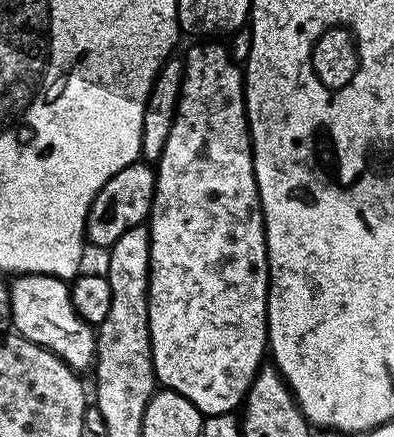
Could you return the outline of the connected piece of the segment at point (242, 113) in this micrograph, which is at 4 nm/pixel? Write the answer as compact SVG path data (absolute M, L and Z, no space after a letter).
M198 42L202 44L194 44L187 50L184 55L183 66L183 82L180 90L178 108L175 110L175 118L172 122L171 133L168 134L167 145L164 146L162 157L156 163L156 190L154 191L154 201L152 202L152 210L148 227L150 230L150 305L148 306L148 322L150 323L150 349L152 350L152 358L154 359L154 374L157 383L163 389L180 394L184 398L188 398L188 402L196 405L202 411L203 417L208 416L225 416L233 413L246 399L246 391L249 390L254 376L258 373L258 369L263 367L265 357L268 352L268 333L266 330L266 295L270 289L270 267L266 261L266 223L262 217L262 203L260 202L260 194L258 193L258 183L256 182L256 174L254 173L254 150L250 143L250 124L246 120L246 81L244 79L243 69L240 64L233 60L230 56L229 47L222 42Z

